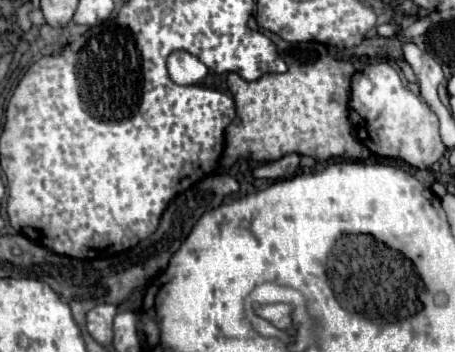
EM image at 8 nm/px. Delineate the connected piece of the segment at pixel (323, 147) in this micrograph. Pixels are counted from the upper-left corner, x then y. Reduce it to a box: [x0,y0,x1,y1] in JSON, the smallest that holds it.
[223,16,371,164]

